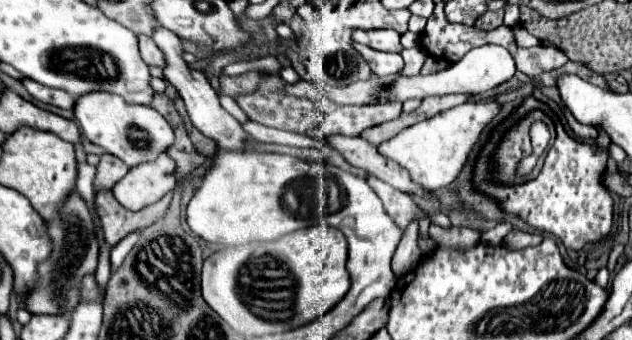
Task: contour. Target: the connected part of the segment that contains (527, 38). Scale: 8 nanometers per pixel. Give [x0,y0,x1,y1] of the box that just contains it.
[512,25,540,47]

